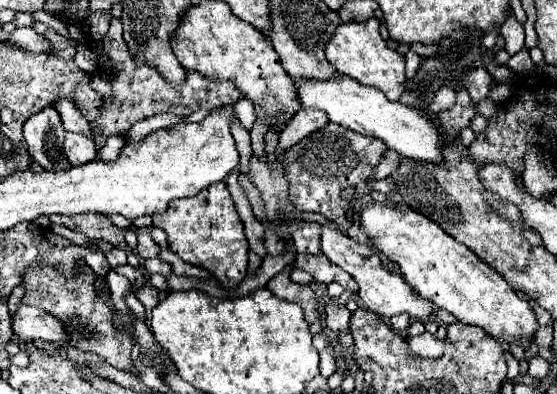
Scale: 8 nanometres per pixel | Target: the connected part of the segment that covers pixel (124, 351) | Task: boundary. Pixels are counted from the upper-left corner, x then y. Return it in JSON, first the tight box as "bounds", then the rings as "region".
{"bounds":[22,265,132,371],"region":[[[44,265],[30,267],[24,273],[22,281],[22,287],[26,291],[22,303],[42,307],[44,311],[50,311],[54,317],[58,317],[70,333],[72,347],[98,353],[116,369],[132,371],[132,359],[130,359],[132,339],[128,339],[128,335],[120,335],[120,331],[112,327],[112,315],[108,315],[108,307],[104,307],[104,303],[100,303],[100,299],[96,299],[96,293],[92,291],[92,279],[96,279],[96,275],[88,265],[84,265],[84,271],[80,271],[80,265],[76,265],[76,273],[72,279],[64,279],[52,267]]]}

